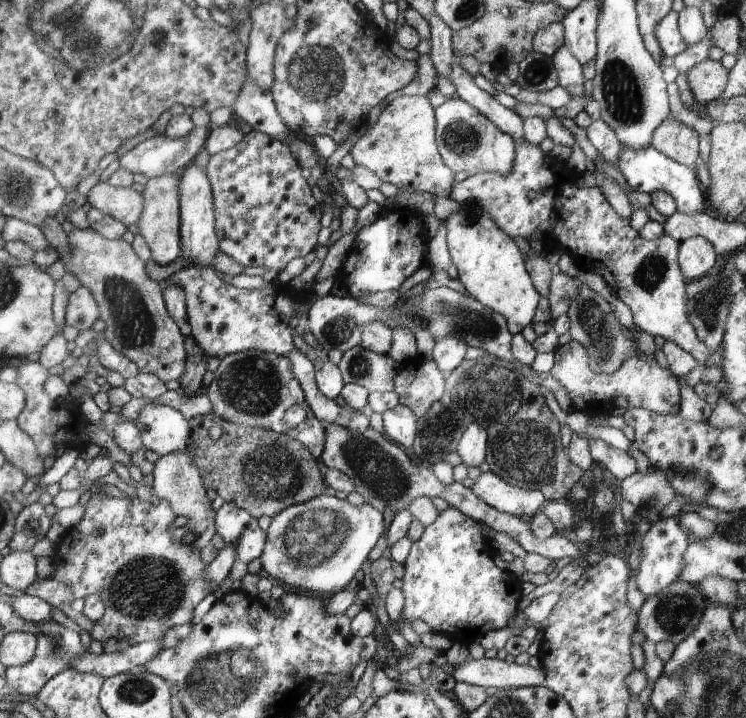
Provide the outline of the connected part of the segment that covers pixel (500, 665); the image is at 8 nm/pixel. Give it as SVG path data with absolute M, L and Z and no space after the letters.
M493 653L474 659L465 666L455 666L453 677L456 681L479 687L494 686L496 690L540 686L545 672L543 668L520 665L498 659Z

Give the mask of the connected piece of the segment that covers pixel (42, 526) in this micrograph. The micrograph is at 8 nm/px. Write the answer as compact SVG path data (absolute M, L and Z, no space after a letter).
M33 503L24 507L15 517L15 531L9 542L12 552L31 552L34 544L45 537L53 521L46 516L44 507Z

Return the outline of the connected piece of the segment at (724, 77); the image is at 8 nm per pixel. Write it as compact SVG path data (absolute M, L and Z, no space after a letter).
M711 59L699 62L687 72L693 97L700 104L708 104L721 96L727 85L729 70L721 61Z

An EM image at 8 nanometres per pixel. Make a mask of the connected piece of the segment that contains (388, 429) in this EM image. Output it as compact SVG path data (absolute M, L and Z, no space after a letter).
M398 403L382 415L384 435L410 451L417 436L417 419L411 408Z

